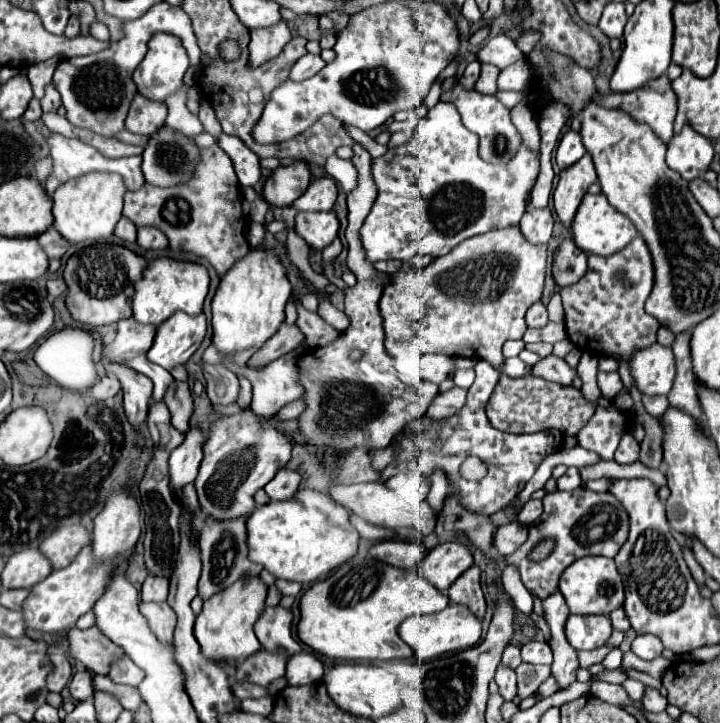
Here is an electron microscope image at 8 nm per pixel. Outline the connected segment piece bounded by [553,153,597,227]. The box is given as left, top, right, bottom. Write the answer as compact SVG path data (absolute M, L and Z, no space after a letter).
M585 153L581 161L577 161L573 167L567 167L559 175L559 183L553 191L553 201L555 201L555 213L559 221L565 227L571 227L571 221L575 217L575 211L587 193L589 185L597 181L593 161Z

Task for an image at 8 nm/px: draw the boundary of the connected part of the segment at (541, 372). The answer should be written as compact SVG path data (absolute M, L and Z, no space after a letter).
M555 355L543 357L537 365L533 365L531 373L537 377L543 377L547 381L559 383L559 385L571 385L573 377L577 375L577 371L573 367L569 367L565 359L555 357Z

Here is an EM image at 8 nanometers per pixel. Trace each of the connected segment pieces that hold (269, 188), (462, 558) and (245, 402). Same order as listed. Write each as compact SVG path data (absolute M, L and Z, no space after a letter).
M295 161L289 167L277 167L273 175L265 181L263 187L265 201L279 207L291 205L305 191L301 179L311 181L311 171L305 161Z
M447 541L431 549L419 563L421 575L439 591L447 591L451 583L473 565L473 553L467 545Z
M238 377L238 379L239 379L240 391L236 403L241 408L248 408L250 406L252 398L252 386L249 383L249 381L247 381L247 379L245 379L244 377Z

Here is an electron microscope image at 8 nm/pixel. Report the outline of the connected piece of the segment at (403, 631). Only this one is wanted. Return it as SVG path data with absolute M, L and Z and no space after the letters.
M449 603L443 611L431 613L431 615L415 615L405 619L399 625L399 637L415 651L415 655L423 661L429 661L433 657L439 657L443 653L451 651L463 651L479 643L481 639L481 619L477 619L469 607L461 607L457 603Z

